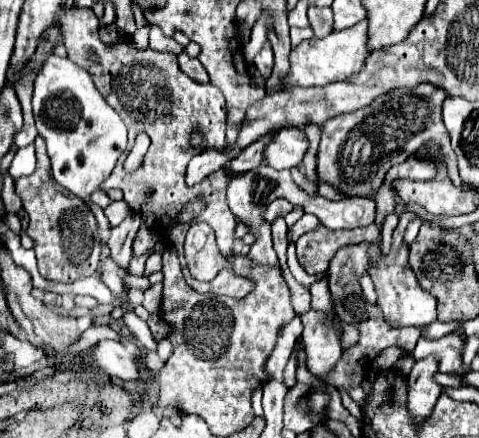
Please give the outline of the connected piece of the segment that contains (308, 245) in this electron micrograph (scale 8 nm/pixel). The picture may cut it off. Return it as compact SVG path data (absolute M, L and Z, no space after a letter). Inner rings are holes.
M373 224L353 230L317 228L313 232L303 234L297 240L297 258L309 274L321 274L329 268L331 258L341 246L359 244L359 242L381 244L381 232Z

